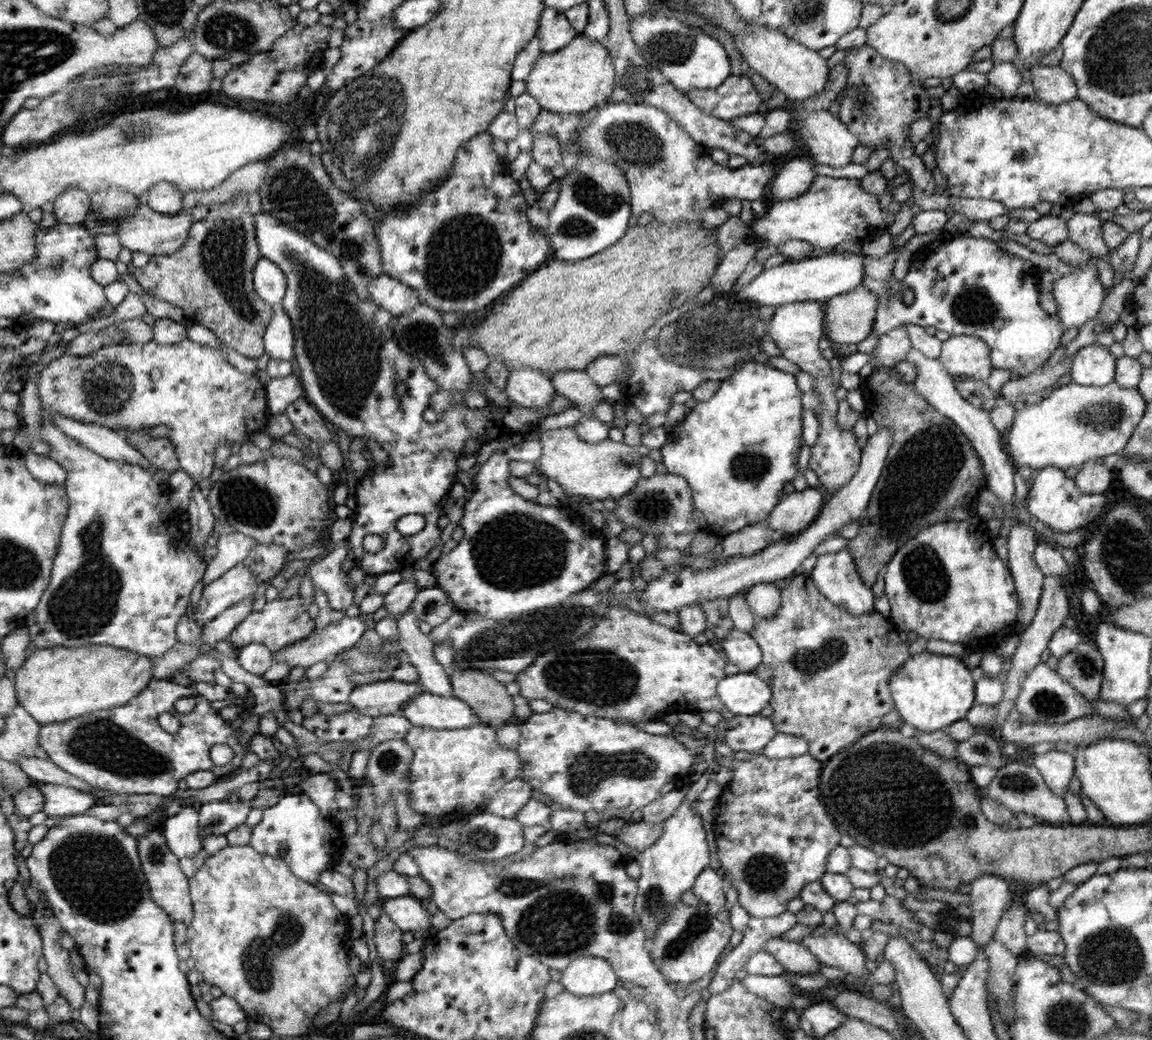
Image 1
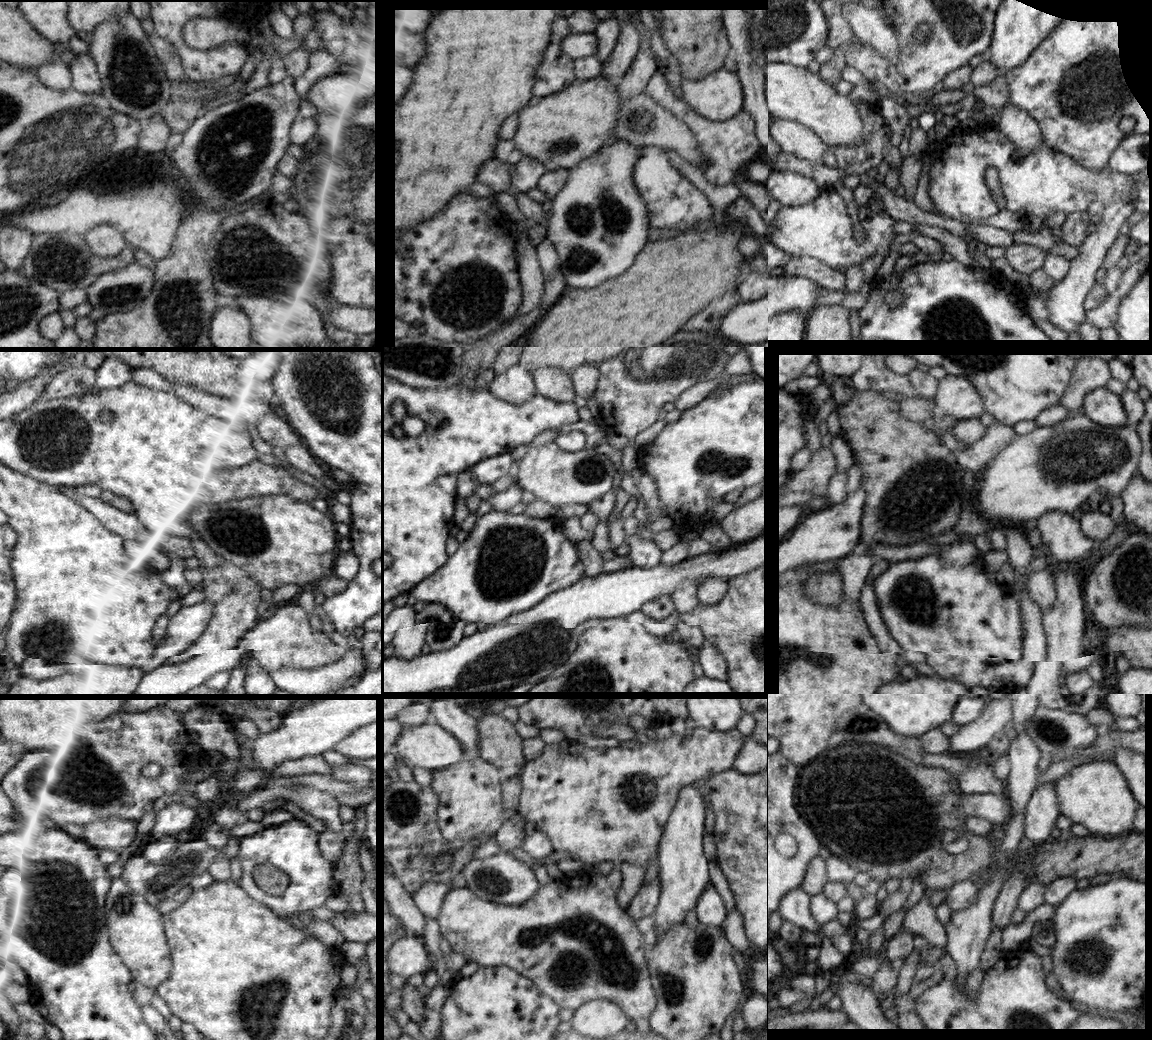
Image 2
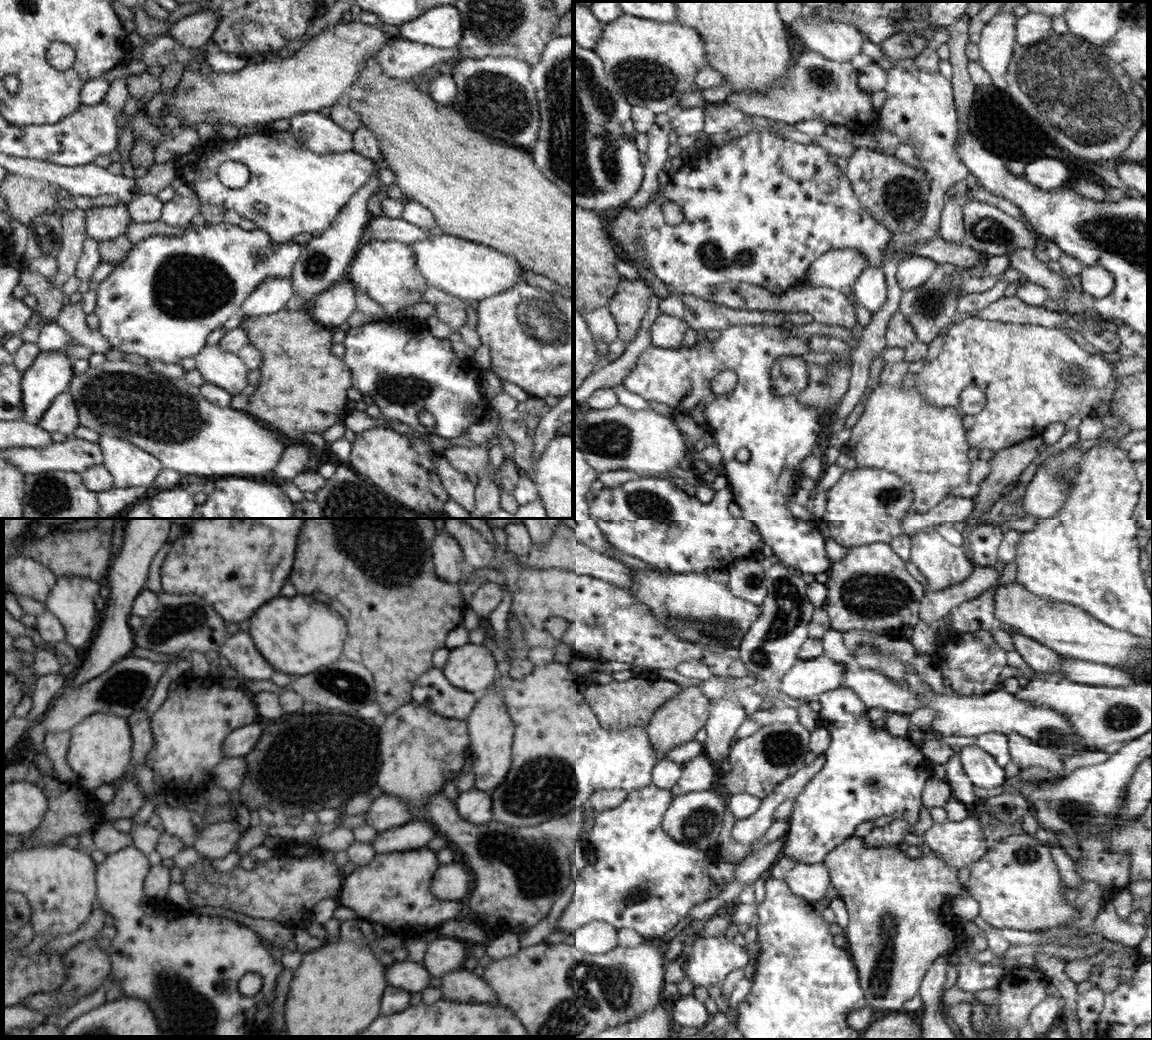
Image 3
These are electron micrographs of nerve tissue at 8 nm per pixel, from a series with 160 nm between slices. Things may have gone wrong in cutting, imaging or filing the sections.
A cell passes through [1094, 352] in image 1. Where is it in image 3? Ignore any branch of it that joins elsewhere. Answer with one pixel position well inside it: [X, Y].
[49, 375]

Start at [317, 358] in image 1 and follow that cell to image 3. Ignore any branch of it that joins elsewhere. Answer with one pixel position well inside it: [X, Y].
[779, 433]

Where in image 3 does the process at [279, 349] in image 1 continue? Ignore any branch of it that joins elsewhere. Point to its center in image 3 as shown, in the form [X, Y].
[869, 288]

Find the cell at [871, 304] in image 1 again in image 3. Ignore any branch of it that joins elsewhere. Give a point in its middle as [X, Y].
[332, 307]

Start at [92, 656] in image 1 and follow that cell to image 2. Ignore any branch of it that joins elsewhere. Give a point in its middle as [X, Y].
[40, 715]

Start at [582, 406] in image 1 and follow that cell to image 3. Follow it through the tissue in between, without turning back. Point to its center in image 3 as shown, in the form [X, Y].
[630, 300]

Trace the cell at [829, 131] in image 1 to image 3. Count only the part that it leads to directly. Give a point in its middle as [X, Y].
[403, 60]

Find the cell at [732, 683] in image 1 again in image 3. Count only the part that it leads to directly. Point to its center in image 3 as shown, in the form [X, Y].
[470, 667]

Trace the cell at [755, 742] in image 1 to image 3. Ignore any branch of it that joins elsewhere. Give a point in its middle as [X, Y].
[562, 751]

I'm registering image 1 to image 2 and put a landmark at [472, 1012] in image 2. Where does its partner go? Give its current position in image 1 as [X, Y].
[458, 966]

